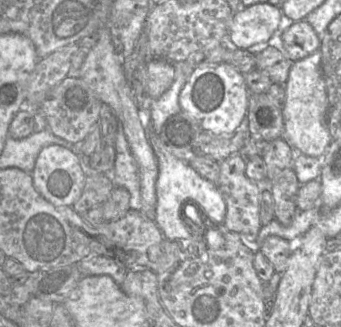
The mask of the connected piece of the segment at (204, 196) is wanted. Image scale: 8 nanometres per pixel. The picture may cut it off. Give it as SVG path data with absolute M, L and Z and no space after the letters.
M151 121L149 126L144 129L147 139L152 146L158 161L158 177L156 180L156 206L152 215L153 220L163 233L163 237L170 241L176 239L190 239L202 236L207 230L205 220L197 206L195 216L202 221L201 225L193 224L192 218L184 212L187 203L194 203L201 207L203 212L215 223L223 223L226 216L226 203L216 184L201 177L190 165L169 153L162 145L161 140L154 132Z

